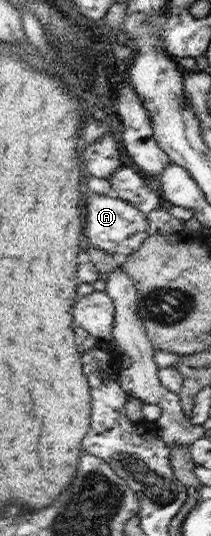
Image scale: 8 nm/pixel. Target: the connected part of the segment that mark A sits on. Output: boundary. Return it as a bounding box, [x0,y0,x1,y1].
[84,191,148,257]

